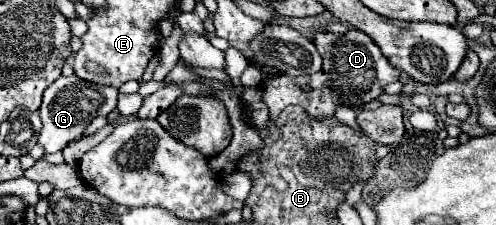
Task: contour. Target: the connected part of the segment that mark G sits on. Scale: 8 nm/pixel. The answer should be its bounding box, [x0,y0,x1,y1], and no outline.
[39,76,117,152]

